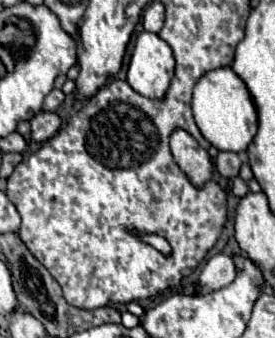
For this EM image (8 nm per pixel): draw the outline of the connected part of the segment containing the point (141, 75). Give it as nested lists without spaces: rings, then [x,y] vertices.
[[[139,33],[127,71],[127,83],[143,97],[163,99],[173,71],[175,59],[171,47],[157,33]]]

